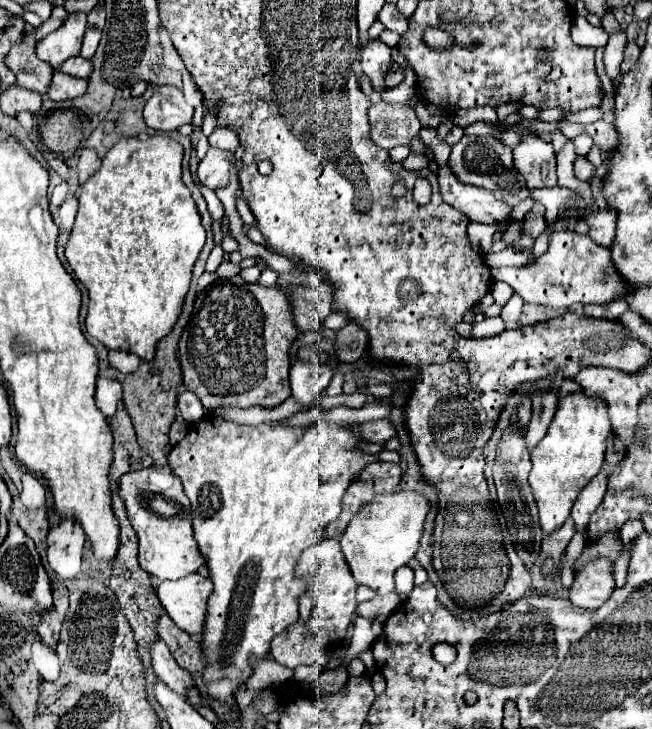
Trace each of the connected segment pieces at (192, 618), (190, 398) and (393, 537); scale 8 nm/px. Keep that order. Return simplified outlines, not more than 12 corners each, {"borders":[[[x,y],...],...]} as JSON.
{"borders":[[[189,574],[157,588],[171,620],[203,634],[211,580]],[[189,390],[179,396],[177,408],[189,424],[205,414],[201,400]],[[377,494],[341,536],[355,582],[393,592],[429,502]]]}

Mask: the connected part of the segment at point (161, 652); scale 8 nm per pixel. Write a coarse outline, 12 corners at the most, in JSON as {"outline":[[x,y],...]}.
{"outline":[[167,644],[151,646],[155,674],[187,700],[193,676],[175,662]]}

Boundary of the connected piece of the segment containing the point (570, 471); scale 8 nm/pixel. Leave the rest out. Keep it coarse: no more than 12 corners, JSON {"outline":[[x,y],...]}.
{"outline":[[559,400],[531,452],[545,534],[563,526],[599,472],[611,422],[603,400]]}

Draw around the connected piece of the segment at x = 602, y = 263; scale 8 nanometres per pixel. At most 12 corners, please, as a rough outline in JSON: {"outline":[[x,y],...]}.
{"outline":[[555,232],[523,268],[491,268],[525,302],[569,308],[631,292],[611,250]]}

